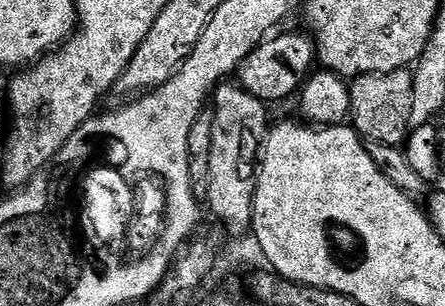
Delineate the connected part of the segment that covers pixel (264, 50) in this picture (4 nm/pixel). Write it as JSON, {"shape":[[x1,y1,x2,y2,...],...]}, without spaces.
{"shape":[[303,32,304,34,282,33,275,35,280,35,280,37,272,36,264,41,263,44,258,45,239,64,237,70,238,84,242,85,245,91,249,91,254,97,261,99,264,103,283,101,286,97,294,98,299,90,302,89,304,81,307,80,317,61,315,42,306,32]]}

